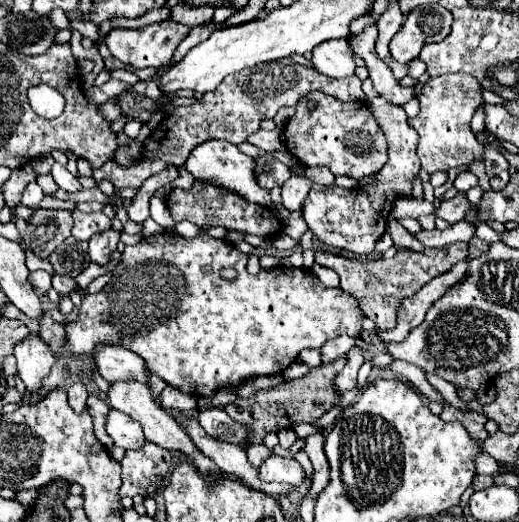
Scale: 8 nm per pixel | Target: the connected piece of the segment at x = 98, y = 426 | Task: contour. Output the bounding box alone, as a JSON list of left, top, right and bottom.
[87,395,113,449]

